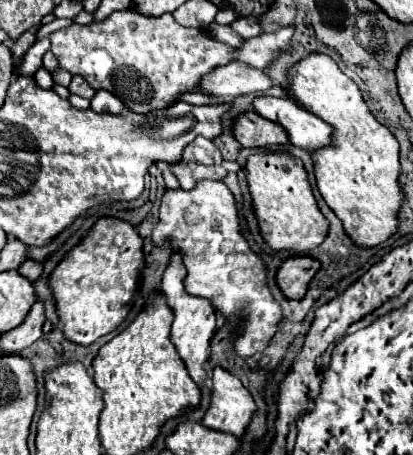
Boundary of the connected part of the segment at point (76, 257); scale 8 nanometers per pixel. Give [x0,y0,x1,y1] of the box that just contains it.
[48,218,144,346]

